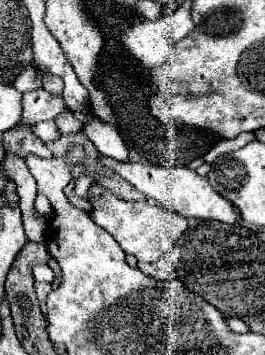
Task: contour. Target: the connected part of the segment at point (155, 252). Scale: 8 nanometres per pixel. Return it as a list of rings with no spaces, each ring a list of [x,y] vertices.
[[[96,185],[92,187],[92,201],[94,205],[92,209],[92,217],[94,221],[104,227],[116,241],[118,245],[134,255],[140,263],[156,263],[160,257],[164,257],[172,243],[186,231],[188,221],[186,217],[180,217],[176,213],[170,213],[168,209],[154,205],[154,203],[146,203],[146,201],[124,201],[120,197],[116,197],[114,193],[110,193],[108,189]]]

